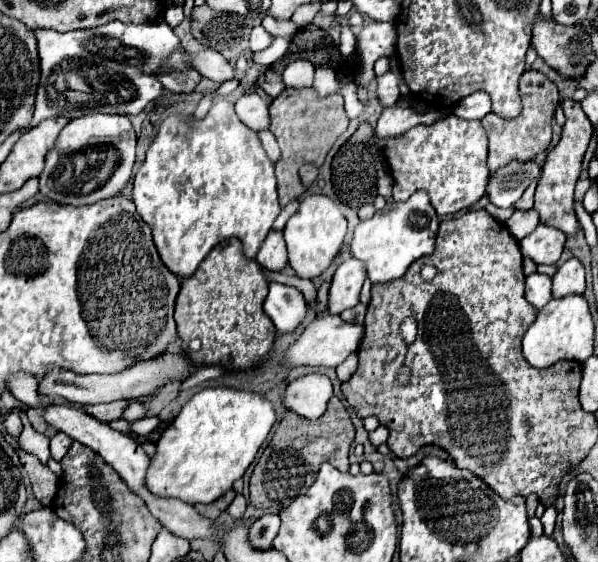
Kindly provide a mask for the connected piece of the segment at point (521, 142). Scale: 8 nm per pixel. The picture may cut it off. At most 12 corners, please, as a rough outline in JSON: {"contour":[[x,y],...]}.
{"contour":[[538,70],[522,74],[514,120],[482,118],[490,176],[550,144],[560,100]]}

